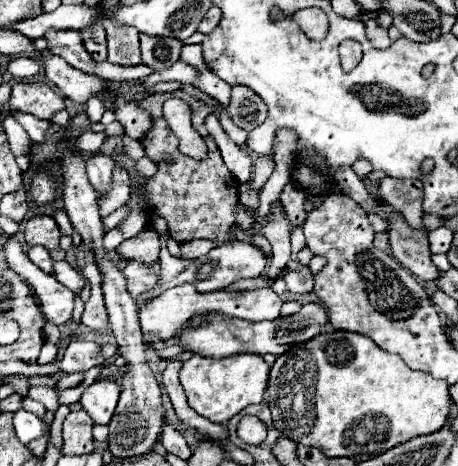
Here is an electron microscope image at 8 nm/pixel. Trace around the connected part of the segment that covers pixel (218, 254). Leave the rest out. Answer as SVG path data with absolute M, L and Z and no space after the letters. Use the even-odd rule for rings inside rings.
M232 240L228 244L216 246L206 256L200 256L196 260L172 258L168 248L162 246L160 248L160 288L154 288L150 292L142 292L136 298L136 304L138 304L138 308L142 308L148 300L154 300L156 296L166 292L168 288L174 288L174 286L180 286L180 284L186 284L186 282L194 284L198 292L224 290L226 286L230 286L232 282L236 282L240 278L258 278L258 276L262 276L266 264L268 264L266 254L260 248L256 248L254 244L248 244L248 242L240 242L240 240Z

